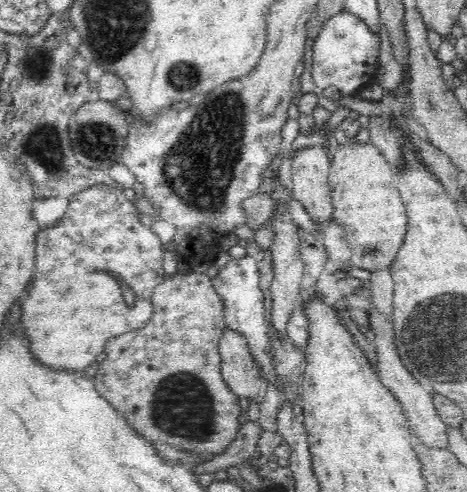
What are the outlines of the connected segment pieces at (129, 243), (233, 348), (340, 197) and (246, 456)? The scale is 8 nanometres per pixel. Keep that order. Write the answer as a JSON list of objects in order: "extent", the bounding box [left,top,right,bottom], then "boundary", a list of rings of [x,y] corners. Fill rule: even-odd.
[{"extent":[22,184,167,372],"boundary":[[[98,184],[98,186],[91,186],[88,192],[80,192],[80,196],[76,196],[76,200],[70,202],[68,210],[66,210],[66,218],[62,218],[60,224],[56,224],[56,228],[50,228],[50,230],[42,230],[38,232],[36,236],[36,272],[34,272],[34,284],[30,288],[30,294],[28,298],[24,300],[22,304],[22,328],[26,332],[26,336],[32,336],[32,352],[40,358],[36,358],[40,364],[44,366],[50,366],[54,370],[70,370],[70,372],[84,372],[91,368],[91,365],[95,363],[96,356],[100,352],[104,352],[104,344],[114,336],[120,336],[124,332],[130,330],[136,330],[141,325],[148,322],[149,317],[152,316],[152,301],[151,296],[154,289],[167,279],[167,274],[164,271],[162,264],[163,256],[163,244],[160,241],[158,235],[150,229],[149,226],[144,225],[140,221],[140,212],[135,203],[132,203],[126,198],[126,195],[122,193],[122,189],[112,188],[106,184]],[[130,284],[130,290],[134,294],[134,304],[128,306],[126,300],[124,300],[124,294],[122,294],[122,286],[128,286]]]},{"extent":[219,328,265,401],"boundary":[[[227,328],[219,340],[219,353],[221,376],[229,392],[250,401],[256,398],[265,380],[261,377],[261,370],[252,358],[252,353],[248,351],[246,339]]]},{"extent":[329,140,407,273],"boundary":[[[356,140],[355,142],[346,142],[346,144],[335,148],[329,176],[333,220],[345,228],[346,240],[351,246],[351,256],[348,263],[360,269],[368,270],[370,273],[375,270],[391,268],[407,234],[407,210],[401,199],[396,181],[396,172],[390,167],[390,163],[384,158],[384,155],[380,154],[380,151],[373,146],[372,142],[359,143]]]},{"extent":[191,421,263,476],"boundary":[[[246,421],[239,429],[236,439],[228,445],[228,448],[225,448],[222,454],[194,465],[191,470],[194,471],[194,475],[198,476],[199,474],[212,474],[222,468],[228,469],[238,463],[247,463],[257,451],[256,448],[263,432],[258,421]]]}]

